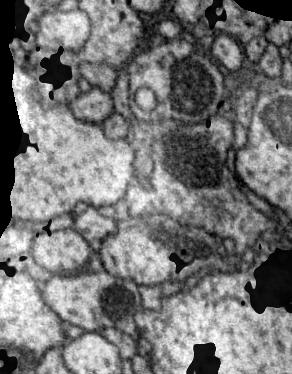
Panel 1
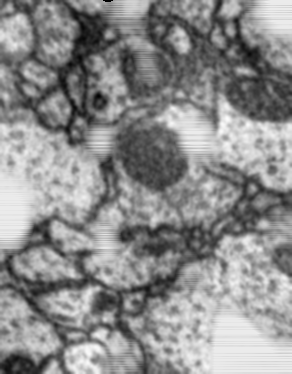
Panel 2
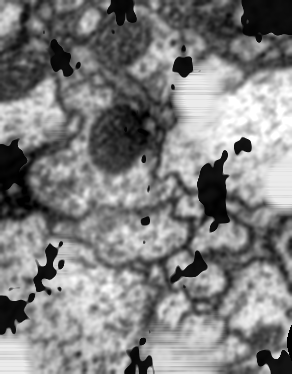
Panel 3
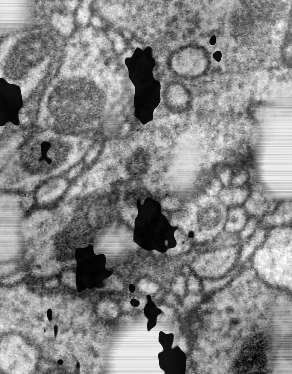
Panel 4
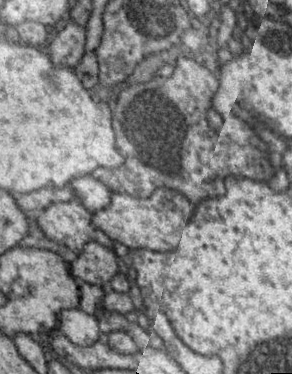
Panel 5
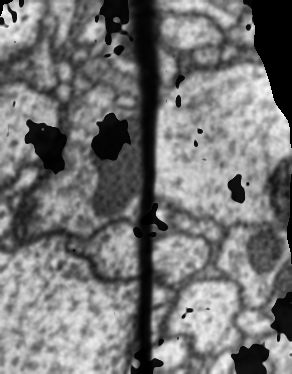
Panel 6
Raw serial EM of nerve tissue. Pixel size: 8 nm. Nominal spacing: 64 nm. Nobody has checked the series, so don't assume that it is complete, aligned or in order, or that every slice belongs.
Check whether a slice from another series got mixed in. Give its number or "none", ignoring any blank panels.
4

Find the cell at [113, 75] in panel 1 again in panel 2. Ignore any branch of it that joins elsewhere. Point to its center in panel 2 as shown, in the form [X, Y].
[44, 78]

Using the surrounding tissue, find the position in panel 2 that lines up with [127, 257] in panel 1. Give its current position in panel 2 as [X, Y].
[106, 266]

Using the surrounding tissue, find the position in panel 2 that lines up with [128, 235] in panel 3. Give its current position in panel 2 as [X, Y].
[151, 262]

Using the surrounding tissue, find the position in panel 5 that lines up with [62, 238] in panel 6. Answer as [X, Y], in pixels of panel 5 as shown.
[229, 182]

